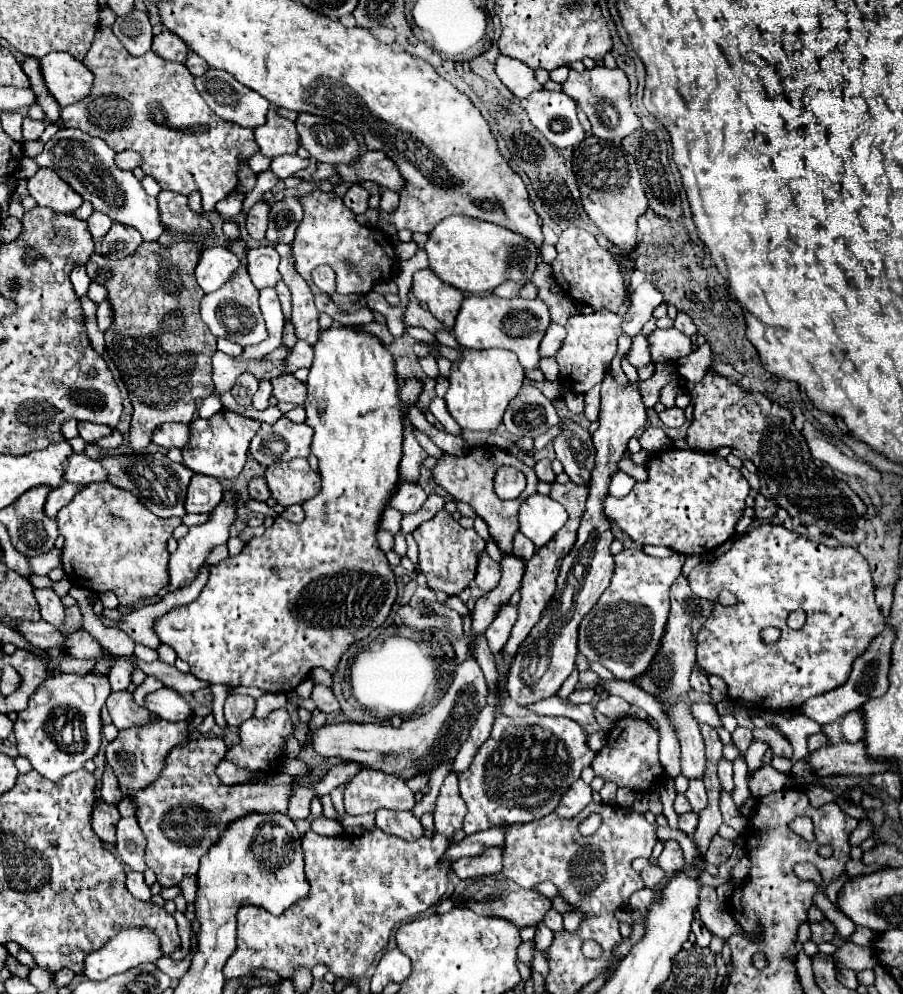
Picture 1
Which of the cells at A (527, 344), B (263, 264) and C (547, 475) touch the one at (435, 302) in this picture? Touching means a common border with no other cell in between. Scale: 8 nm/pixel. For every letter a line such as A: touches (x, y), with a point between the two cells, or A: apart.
A: touches (457, 313)
B: apart
C: apart

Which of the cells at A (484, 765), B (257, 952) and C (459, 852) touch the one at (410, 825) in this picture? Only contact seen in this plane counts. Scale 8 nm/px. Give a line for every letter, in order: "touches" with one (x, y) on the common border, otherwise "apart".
A: apart
B: touches (397, 836)
C: apart

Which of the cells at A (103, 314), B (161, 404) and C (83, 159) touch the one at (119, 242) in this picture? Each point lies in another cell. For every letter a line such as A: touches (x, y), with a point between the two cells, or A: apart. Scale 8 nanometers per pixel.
A: apart
B: touches (124, 256)
C: touches (132, 227)

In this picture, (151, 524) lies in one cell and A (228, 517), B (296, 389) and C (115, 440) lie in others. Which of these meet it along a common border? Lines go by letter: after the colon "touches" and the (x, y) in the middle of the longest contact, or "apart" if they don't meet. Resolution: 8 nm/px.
A: touches (167, 569)
B: apart
C: apart

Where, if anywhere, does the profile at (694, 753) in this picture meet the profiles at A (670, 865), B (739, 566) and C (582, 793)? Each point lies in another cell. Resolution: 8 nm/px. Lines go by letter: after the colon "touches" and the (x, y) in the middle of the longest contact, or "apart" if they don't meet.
A: apart
B: touches (707, 617)
C: apart

